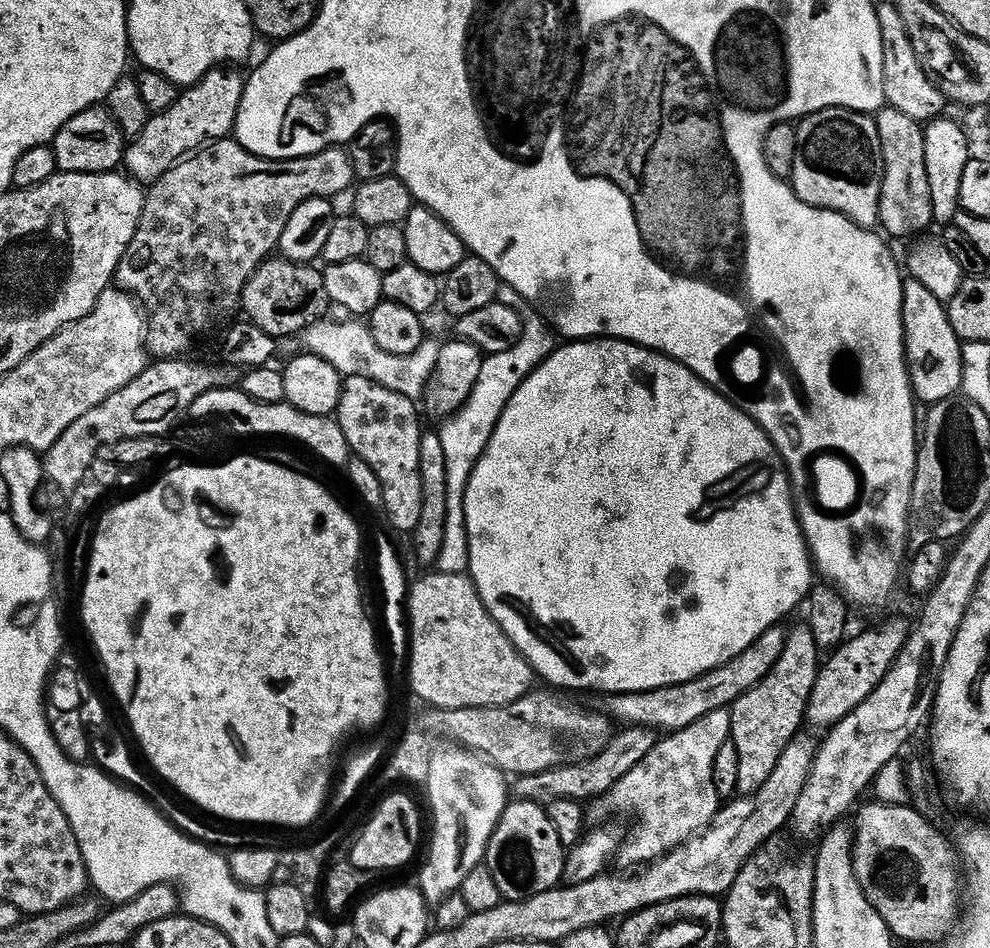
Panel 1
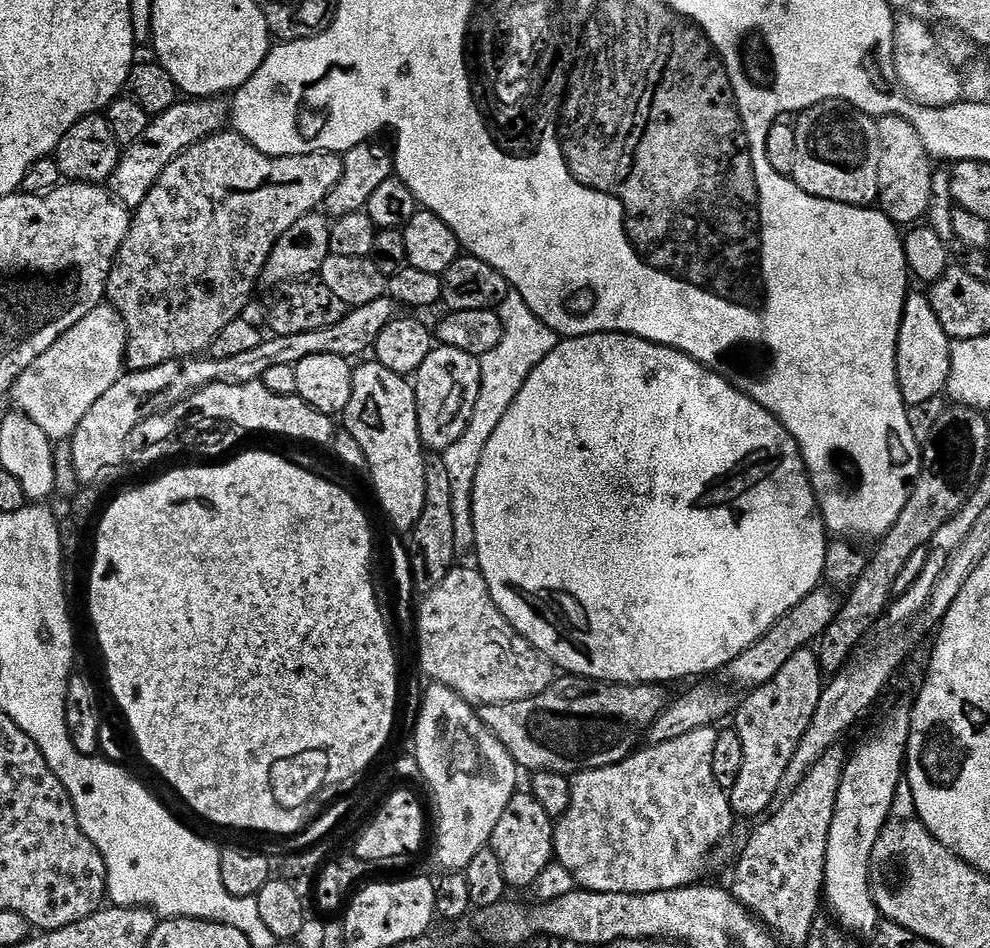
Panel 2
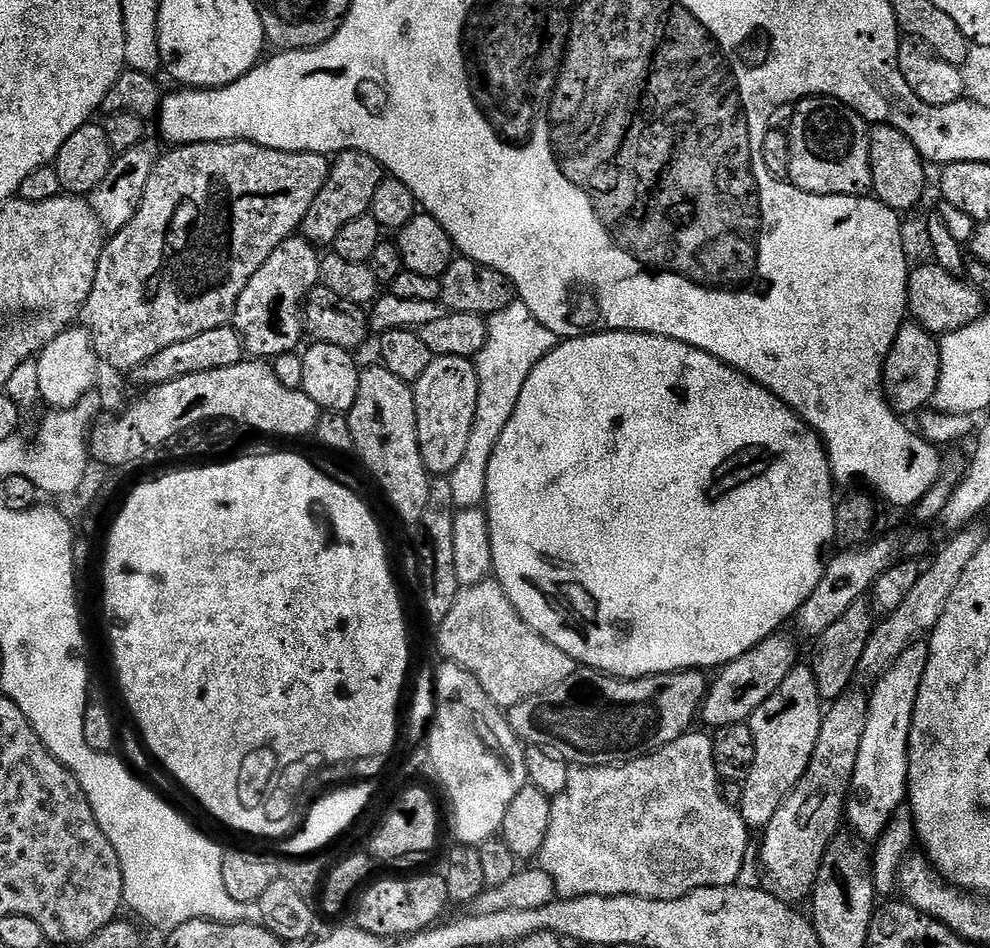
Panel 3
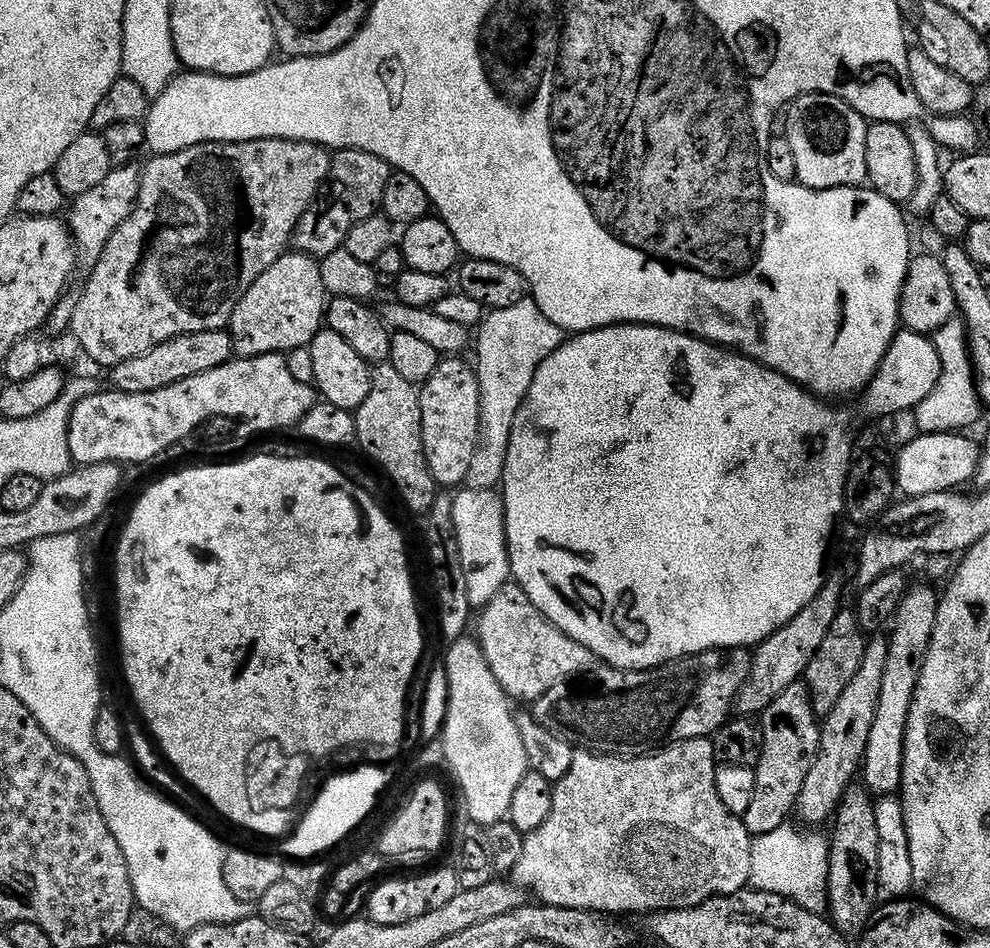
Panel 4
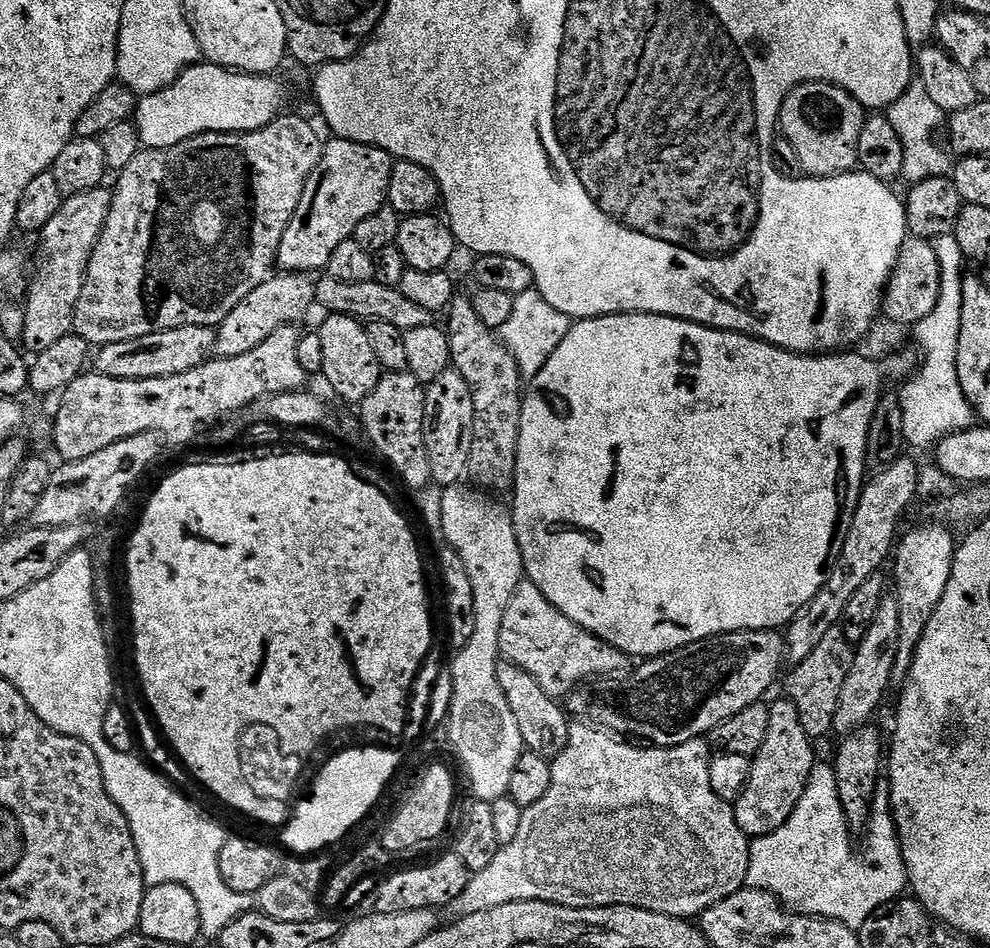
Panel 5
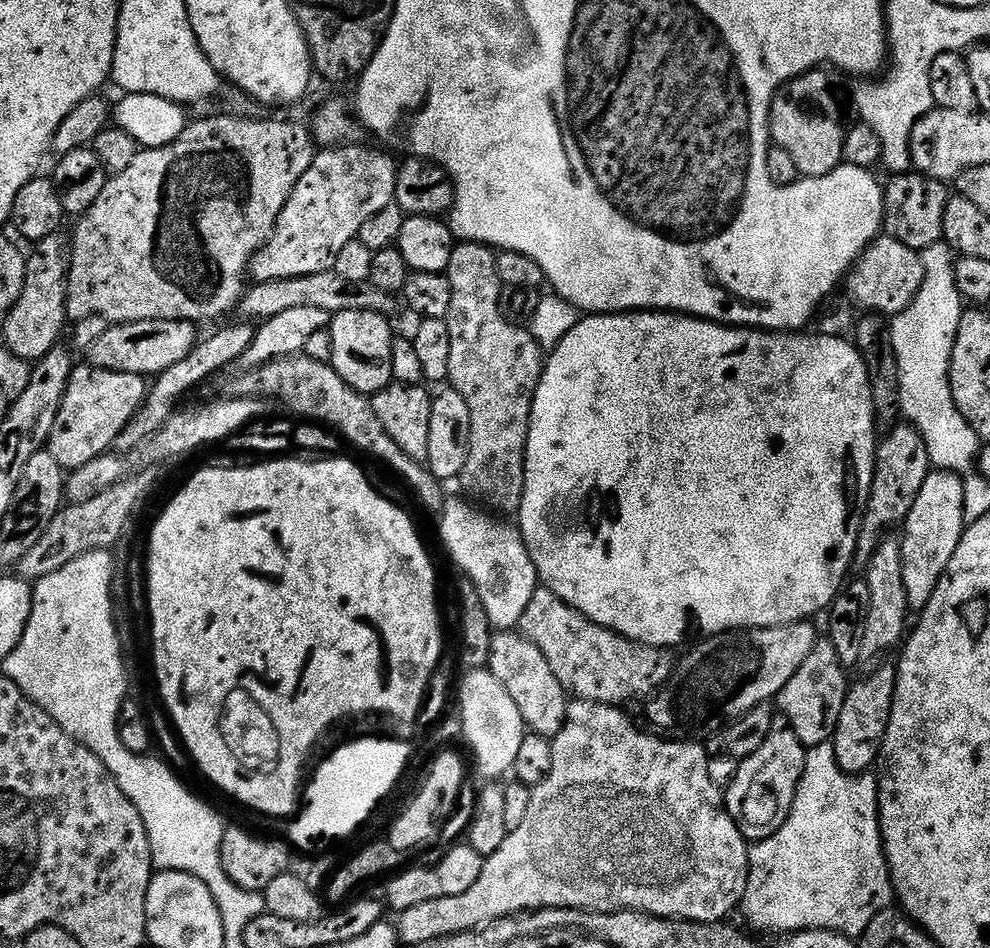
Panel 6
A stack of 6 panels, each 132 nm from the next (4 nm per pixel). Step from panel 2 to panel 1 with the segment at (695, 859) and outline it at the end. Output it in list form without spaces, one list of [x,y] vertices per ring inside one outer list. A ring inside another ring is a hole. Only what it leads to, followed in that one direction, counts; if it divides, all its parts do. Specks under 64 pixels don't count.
[[[727,708],[714,710],[714,714],[698,718],[698,722],[680,732],[657,739],[654,750],[612,787],[606,803],[614,811],[640,812],[640,829],[623,841],[618,853],[618,864],[624,867],[621,869],[647,866],[707,829],[722,807],[722,798],[714,786],[714,762],[718,750],[731,738],[731,711]]]

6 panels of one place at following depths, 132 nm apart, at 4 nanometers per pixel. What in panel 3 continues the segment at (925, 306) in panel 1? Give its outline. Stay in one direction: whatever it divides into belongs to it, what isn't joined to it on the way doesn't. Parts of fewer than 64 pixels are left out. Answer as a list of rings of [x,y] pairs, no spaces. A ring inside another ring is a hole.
[[[906,322],[898,330],[892,349],[884,357],[884,391],[897,413],[919,413],[931,401],[940,377],[940,345],[933,333],[915,322]]]

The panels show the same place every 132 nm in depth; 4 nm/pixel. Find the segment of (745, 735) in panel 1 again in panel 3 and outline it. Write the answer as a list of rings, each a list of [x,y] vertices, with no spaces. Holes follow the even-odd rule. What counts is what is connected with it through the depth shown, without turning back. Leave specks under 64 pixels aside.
[[[797,666],[786,674],[786,682],[782,682],[782,686],[778,686],[778,690],[774,690],[774,694],[770,694],[747,721],[754,734],[754,762],[742,781],[744,789],[738,799],[738,811],[749,829],[763,830],[806,774],[810,758],[818,746],[822,719],[820,704],[822,697],[816,685],[816,675],[811,667]]]

